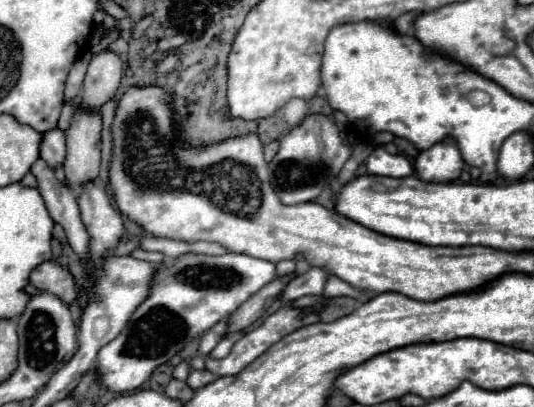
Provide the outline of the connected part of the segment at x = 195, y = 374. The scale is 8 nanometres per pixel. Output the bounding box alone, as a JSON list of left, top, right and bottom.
[187,369,217,389]

